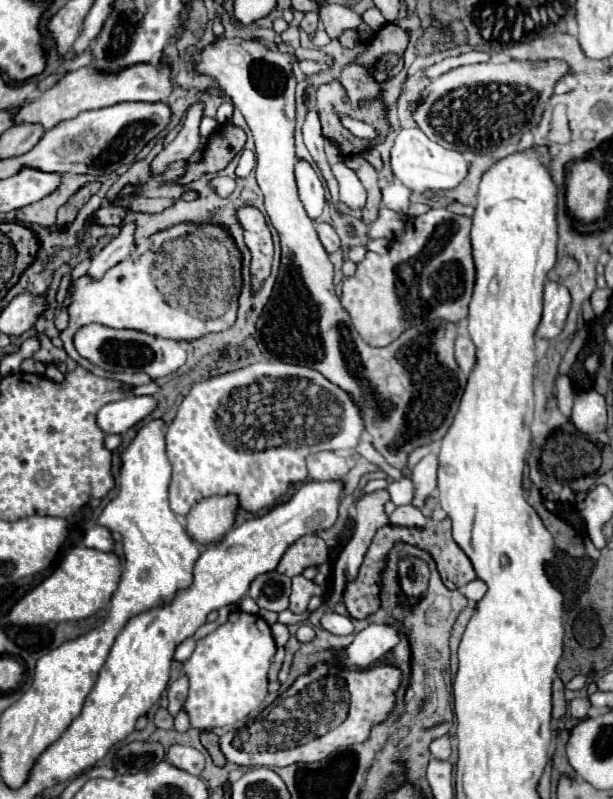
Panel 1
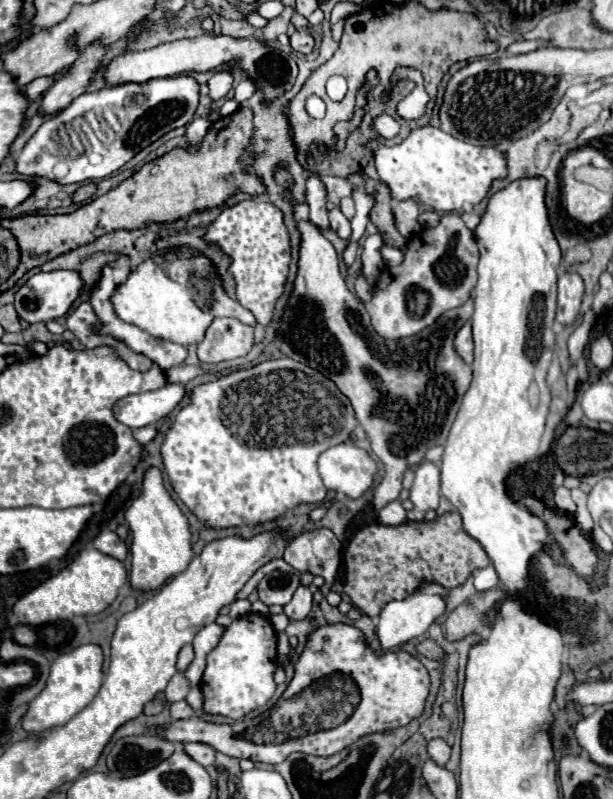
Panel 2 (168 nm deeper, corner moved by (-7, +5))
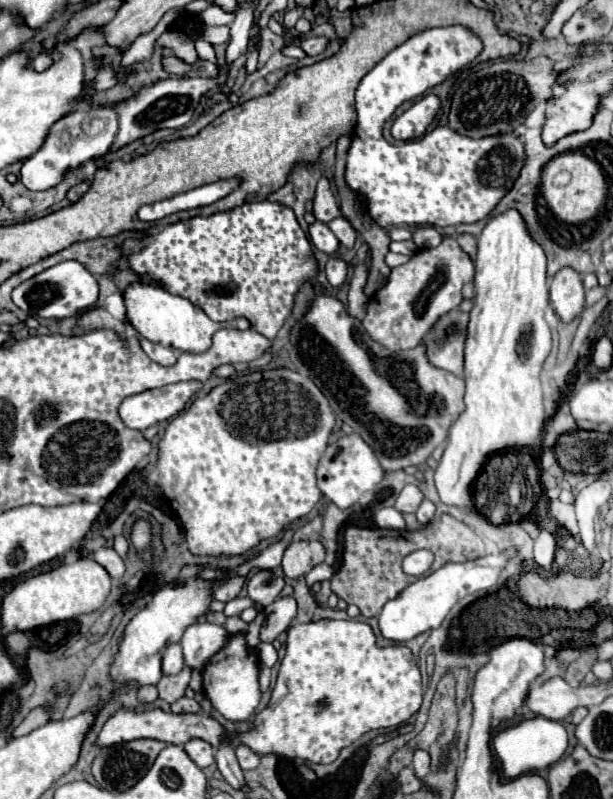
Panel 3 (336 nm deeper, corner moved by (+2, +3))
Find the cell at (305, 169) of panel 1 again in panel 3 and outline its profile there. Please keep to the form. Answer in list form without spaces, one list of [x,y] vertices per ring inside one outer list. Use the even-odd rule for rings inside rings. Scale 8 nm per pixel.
[[[315,221],[309,225],[309,237],[313,241],[313,245],[319,249],[319,251],[325,251],[327,255],[335,255],[337,253],[337,247],[339,247],[339,241],[335,237],[335,233],[321,221]]]

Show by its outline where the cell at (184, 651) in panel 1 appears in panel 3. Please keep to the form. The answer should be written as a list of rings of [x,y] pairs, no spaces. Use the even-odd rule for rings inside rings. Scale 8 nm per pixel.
[[[171,645],[167,647],[165,655],[163,655],[163,673],[165,675],[175,675],[185,667],[183,663],[183,653],[181,653],[181,645]]]

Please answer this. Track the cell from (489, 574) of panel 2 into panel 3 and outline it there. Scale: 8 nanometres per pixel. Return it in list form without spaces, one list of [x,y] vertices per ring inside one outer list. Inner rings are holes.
[[[515,549],[507,553],[499,553],[499,555],[485,555],[479,557],[475,561],[467,561],[467,563],[447,563],[443,565],[439,571],[431,573],[429,577],[423,577],[415,583],[411,583],[409,587],[405,587],[395,599],[391,599],[379,613],[379,629],[381,635],[389,641],[409,641],[429,629],[435,629],[443,623],[445,615],[443,609],[451,609],[461,597],[471,595],[475,591],[481,589],[489,589],[497,583],[497,577],[501,573],[501,569],[507,565],[507,559],[515,553]]]

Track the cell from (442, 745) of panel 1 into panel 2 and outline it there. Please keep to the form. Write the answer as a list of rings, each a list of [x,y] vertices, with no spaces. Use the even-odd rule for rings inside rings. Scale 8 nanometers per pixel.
[[[432,739],[428,741],[428,757],[436,763],[436,765],[446,765],[450,759],[450,747],[446,745],[444,739]]]

